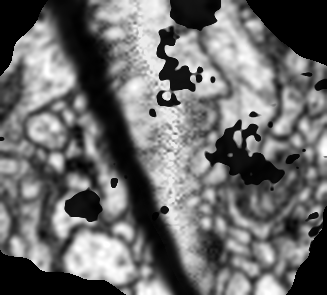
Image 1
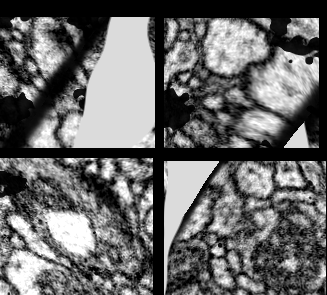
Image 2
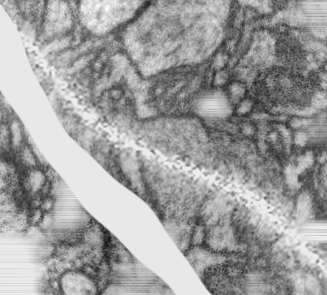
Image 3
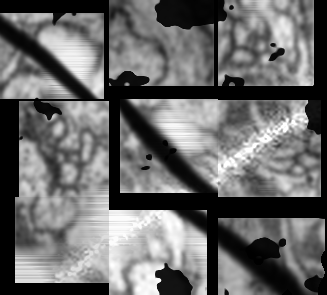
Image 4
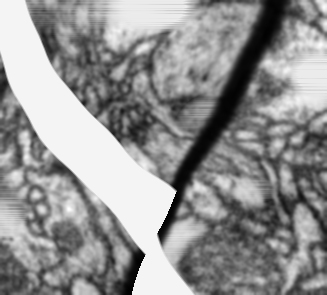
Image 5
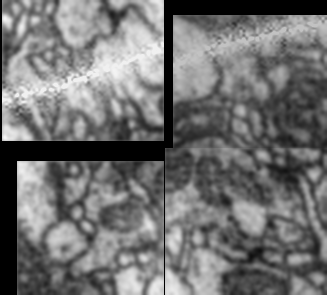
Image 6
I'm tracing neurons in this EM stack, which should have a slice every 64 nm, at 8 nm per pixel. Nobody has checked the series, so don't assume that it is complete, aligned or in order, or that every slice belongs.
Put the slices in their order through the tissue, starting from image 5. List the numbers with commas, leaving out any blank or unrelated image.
5, 3, 2, 6, 4, 1

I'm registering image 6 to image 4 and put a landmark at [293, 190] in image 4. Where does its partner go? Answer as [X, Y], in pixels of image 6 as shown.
[325, 182]

